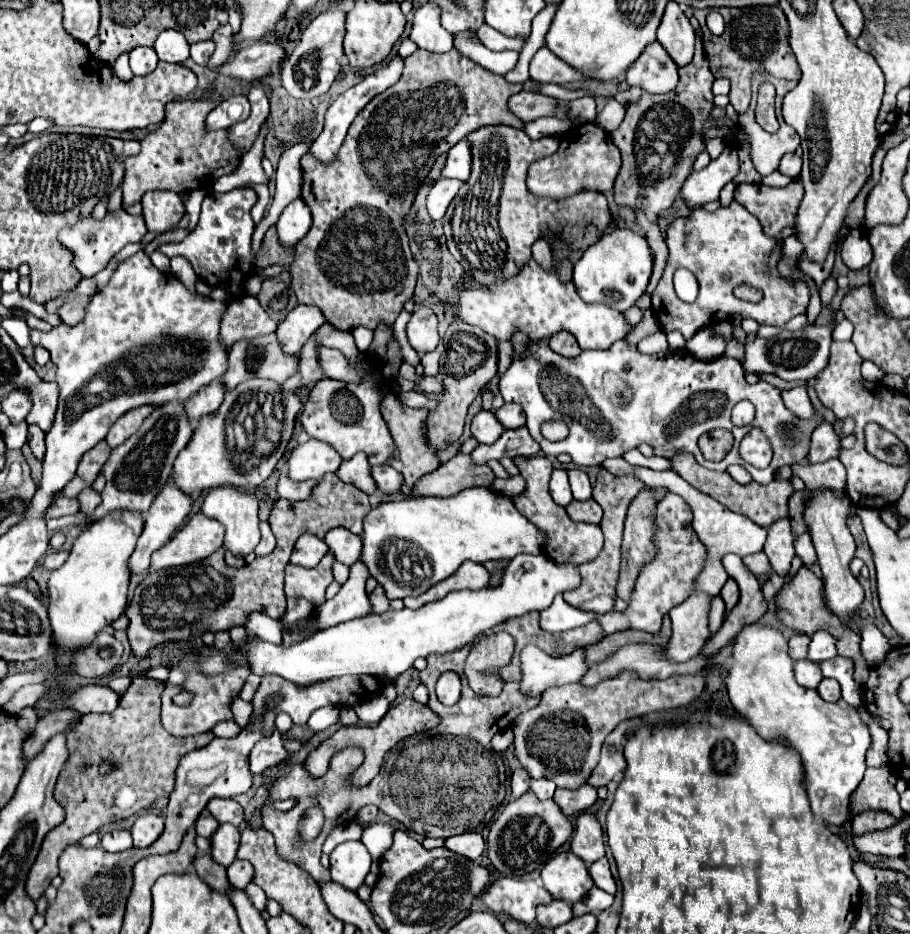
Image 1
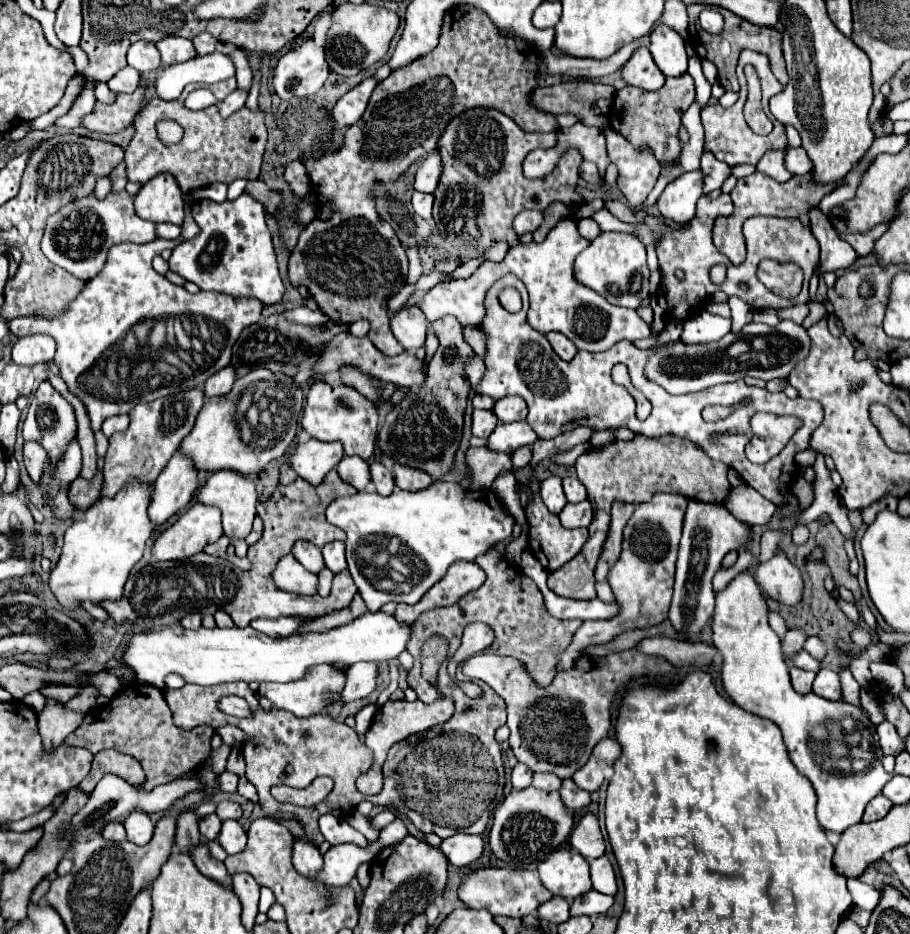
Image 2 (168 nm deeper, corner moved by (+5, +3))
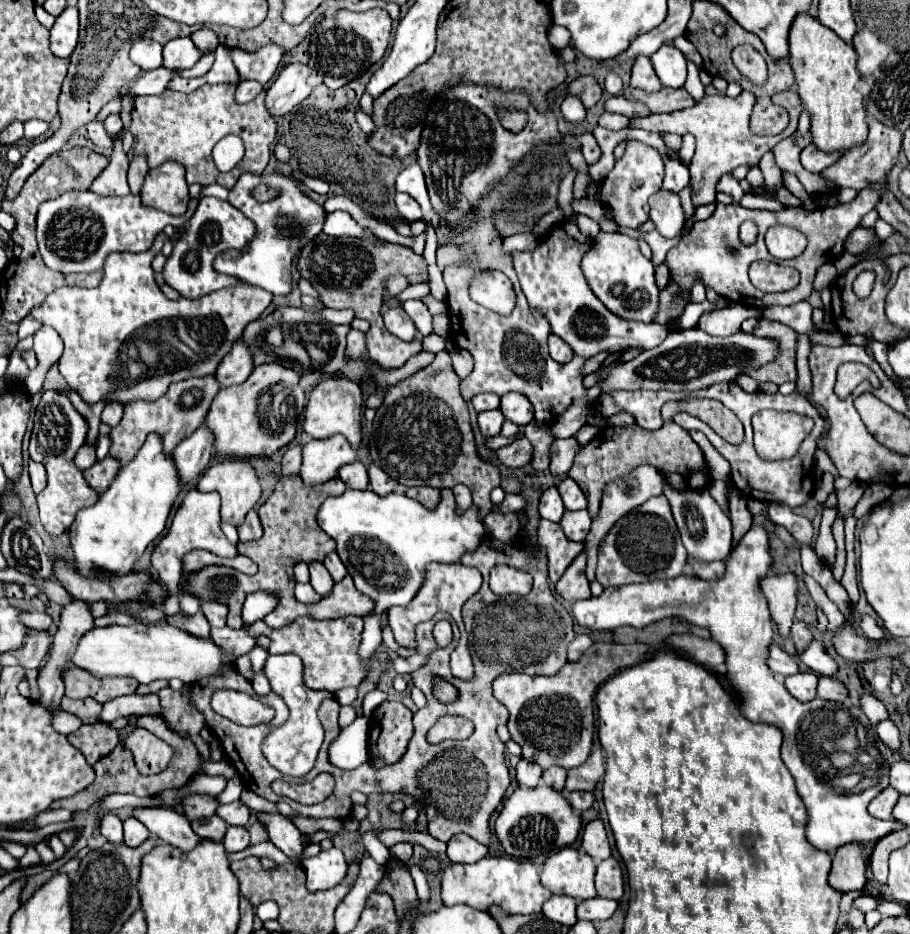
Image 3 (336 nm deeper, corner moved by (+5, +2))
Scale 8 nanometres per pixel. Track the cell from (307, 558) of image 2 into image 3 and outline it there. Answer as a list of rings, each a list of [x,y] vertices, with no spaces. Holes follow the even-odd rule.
[[[310,562],[310,584],[316,590],[316,594],[320,594],[322,598],[326,598],[332,592],[334,580],[330,578],[322,562]]]

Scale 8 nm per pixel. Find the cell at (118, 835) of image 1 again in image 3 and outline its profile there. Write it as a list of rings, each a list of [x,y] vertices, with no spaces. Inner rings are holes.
[[[112,812],[104,814],[98,828],[100,828],[100,834],[108,842],[114,842],[114,844],[120,844],[122,842],[122,820],[116,814],[112,814]]]

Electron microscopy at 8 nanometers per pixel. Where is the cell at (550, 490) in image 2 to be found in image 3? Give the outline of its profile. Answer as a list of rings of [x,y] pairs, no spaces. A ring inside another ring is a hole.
[[[546,488],[542,492],[542,498],[540,498],[540,516],[550,520],[550,522],[560,522],[562,514],[564,514],[564,504],[562,504],[562,498],[558,494],[556,488]]]

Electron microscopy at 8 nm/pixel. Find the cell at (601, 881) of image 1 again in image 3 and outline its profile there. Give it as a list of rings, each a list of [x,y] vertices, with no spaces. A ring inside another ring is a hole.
[[[608,858],[608,860],[598,864],[596,890],[598,890],[598,896],[602,896],[602,898],[612,898],[612,900],[622,898],[624,878],[622,878],[620,864],[614,858]]]

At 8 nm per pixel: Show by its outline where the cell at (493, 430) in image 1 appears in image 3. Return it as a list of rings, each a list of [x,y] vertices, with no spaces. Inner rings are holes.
[[[486,410],[486,412],[478,414],[478,426],[480,426],[482,434],[486,434],[486,436],[498,436],[502,422],[504,422],[504,416],[500,410]]]

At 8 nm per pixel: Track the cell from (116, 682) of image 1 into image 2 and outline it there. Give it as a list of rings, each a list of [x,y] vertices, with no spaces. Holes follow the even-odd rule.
[[[84,685],[76,697],[64,703],[64,707],[76,713],[88,713],[92,707],[96,707],[96,693],[98,689],[94,685]]]

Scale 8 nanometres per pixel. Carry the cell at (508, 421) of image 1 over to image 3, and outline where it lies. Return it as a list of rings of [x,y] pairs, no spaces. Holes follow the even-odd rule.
[[[510,392],[504,394],[500,400],[500,410],[504,414],[506,420],[518,424],[518,426],[526,426],[534,420],[534,410],[532,404],[528,402],[526,396],[518,394],[518,392]]]

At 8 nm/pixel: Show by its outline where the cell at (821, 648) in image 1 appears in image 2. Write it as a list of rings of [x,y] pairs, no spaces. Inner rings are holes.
[[[808,637],[804,649],[806,649],[814,659],[818,659],[818,661],[822,661],[824,655],[826,655],[826,645],[824,645],[824,641],[822,641],[820,637]]]

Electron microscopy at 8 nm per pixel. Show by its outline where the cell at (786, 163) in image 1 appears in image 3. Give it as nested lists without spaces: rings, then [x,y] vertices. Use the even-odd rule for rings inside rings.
[[[806,146],[800,154],[800,160],[802,160],[802,166],[810,172],[822,172],[824,168],[832,166],[842,154],[824,154],[822,150],[816,150],[816,146]]]

